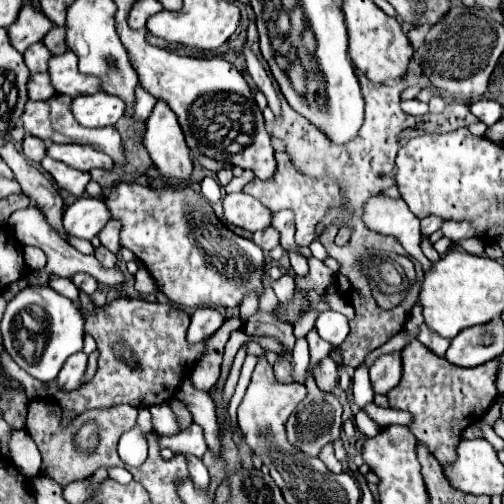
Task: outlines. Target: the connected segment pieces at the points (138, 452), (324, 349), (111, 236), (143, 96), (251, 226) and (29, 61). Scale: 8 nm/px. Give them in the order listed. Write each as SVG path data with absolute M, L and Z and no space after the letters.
M140 408L138 426L132 428L130 432L126 432L120 438L120 444L118 444L118 454L120 454L120 458L122 458L124 464L128 464L128 466L140 466L146 460L146 456L148 456L146 434L148 432L152 432L150 412L148 412L148 408Z
M316 330L308 332L306 340L308 340L308 346L310 346L310 366L308 366L308 374L314 378L314 368L316 368L324 358L330 356L332 344L320 340L320 336L316 334Z
M108 220L108 224L100 230L98 238L100 238L100 244L104 248L108 248L110 252L118 252L120 250L120 242L118 242L118 232L120 232L120 222L118 220Z
M138 86L138 90L136 90L136 118L146 120L150 116L150 112L154 110L154 106L156 106L156 98L150 96L142 86Z
M244 192L228 194L222 204L224 204L226 222L244 228L248 232L262 230L272 222L272 212L268 212L268 208L264 208L256 198Z
M36 42L32 44L26 52L24 52L24 62L28 66L28 70L34 74L34 72L46 72L48 70L48 58L52 54L44 48L44 44Z

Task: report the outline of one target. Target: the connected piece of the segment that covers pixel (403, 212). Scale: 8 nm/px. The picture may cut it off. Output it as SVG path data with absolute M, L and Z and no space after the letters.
M374 196L366 202L364 208L364 224L370 230L380 234L396 236L410 256L420 261L423 270L430 270L432 263L424 256L420 248L420 220L408 210L408 206L400 200L392 200L388 196Z

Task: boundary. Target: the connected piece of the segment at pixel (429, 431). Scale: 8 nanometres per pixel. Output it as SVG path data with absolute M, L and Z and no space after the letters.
M414 340L412 344L408 344L408 348L402 350L402 380L388 392L390 408L410 412L412 424L408 428L412 430L412 434L428 446L428 450L440 464L448 462L452 460L452 456L456 456L454 448L460 442L462 432L470 424L482 420L488 408L496 402L498 370L498 358L476 368L460 368L448 364L446 358L436 356L418 340Z

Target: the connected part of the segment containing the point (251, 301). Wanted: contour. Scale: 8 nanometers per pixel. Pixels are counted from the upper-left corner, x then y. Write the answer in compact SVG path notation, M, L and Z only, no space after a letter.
M250 292L250 294L242 300L242 304L240 304L240 318L242 318L242 322L246 322L248 316L254 314L256 310L258 310L258 296L256 296L254 292Z

